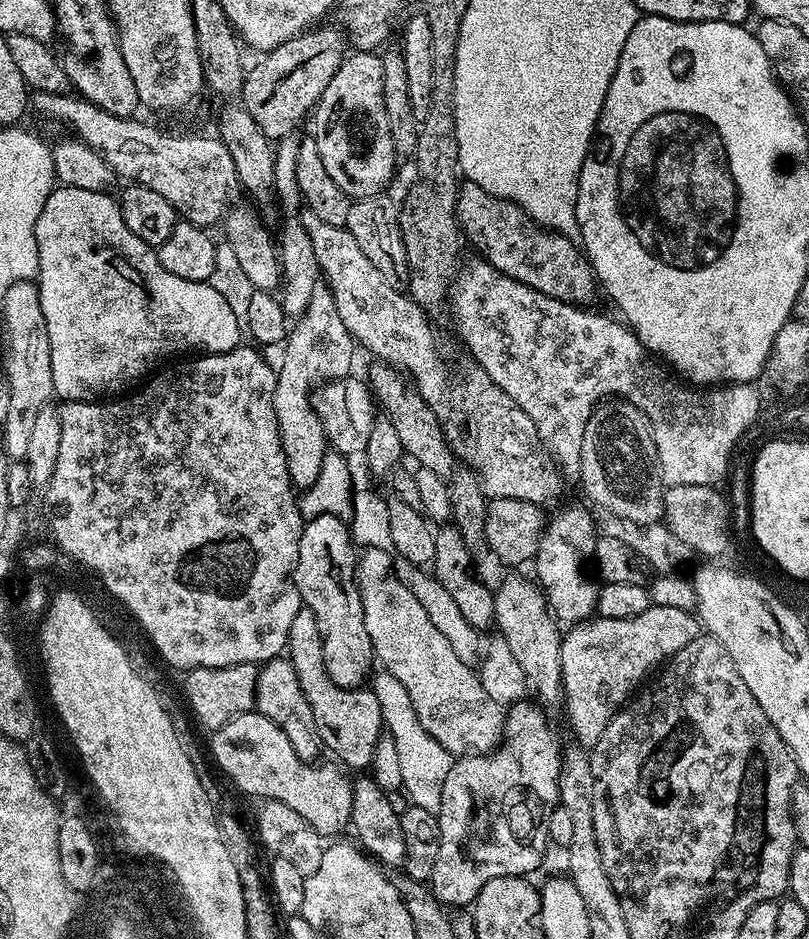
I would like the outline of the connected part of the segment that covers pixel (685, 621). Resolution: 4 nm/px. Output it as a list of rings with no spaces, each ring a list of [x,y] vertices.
[[[652,604],[634,618],[589,618],[567,631],[560,642],[564,679],[562,704],[568,707],[572,732],[581,740],[577,741],[591,746],[602,738],[602,730],[606,730],[612,717],[641,687],[640,679],[651,668],[659,669],[671,660],[682,646],[686,646],[686,642],[701,635],[702,625],[693,613],[678,610],[678,606]]]

